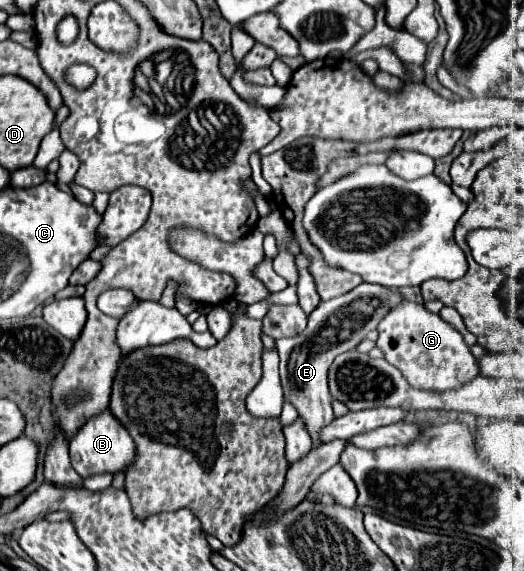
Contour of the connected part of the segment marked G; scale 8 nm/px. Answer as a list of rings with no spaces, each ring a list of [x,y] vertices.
[[[403,299],[381,319],[377,331],[377,347],[385,353],[385,359],[417,389],[451,389],[451,385],[463,385],[463,381],[479,375],[477,359],[471,355],[461,333],[415,301]]]

